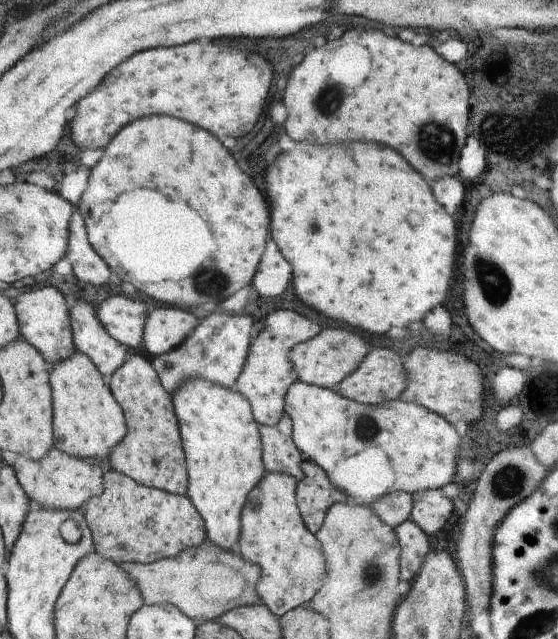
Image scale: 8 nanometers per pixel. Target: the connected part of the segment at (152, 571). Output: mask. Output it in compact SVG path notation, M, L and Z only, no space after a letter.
M208 538L199 547L185 549L177 558L161 558L151 563L119 564L121 569L135 581L145 605L175 605L181 613L198 622L216 620L234 608L261 605L255 587L261 577L259 565L245 561L234 551L225 551L213 545Z

